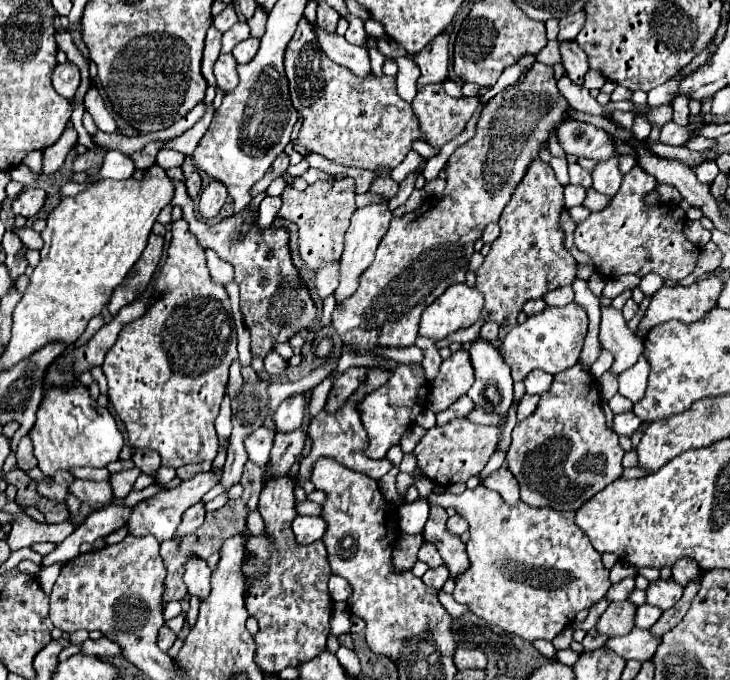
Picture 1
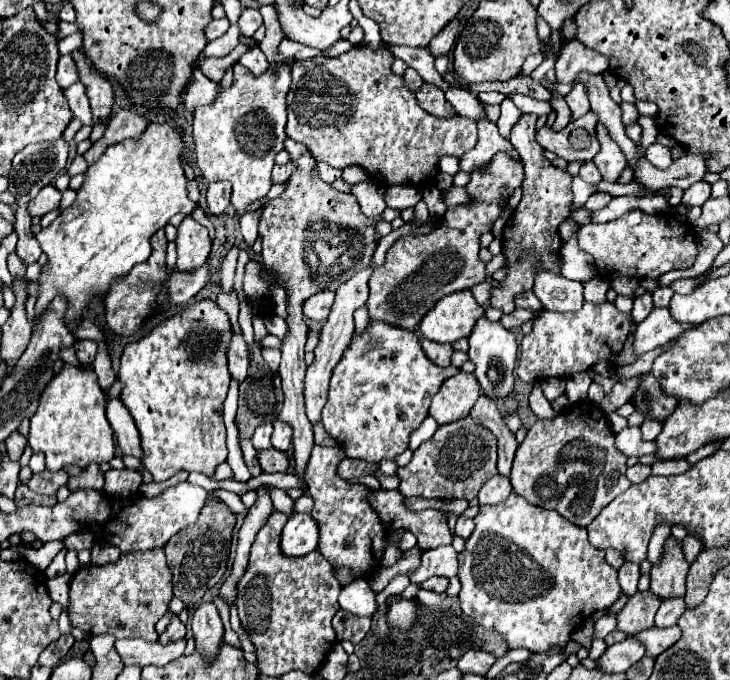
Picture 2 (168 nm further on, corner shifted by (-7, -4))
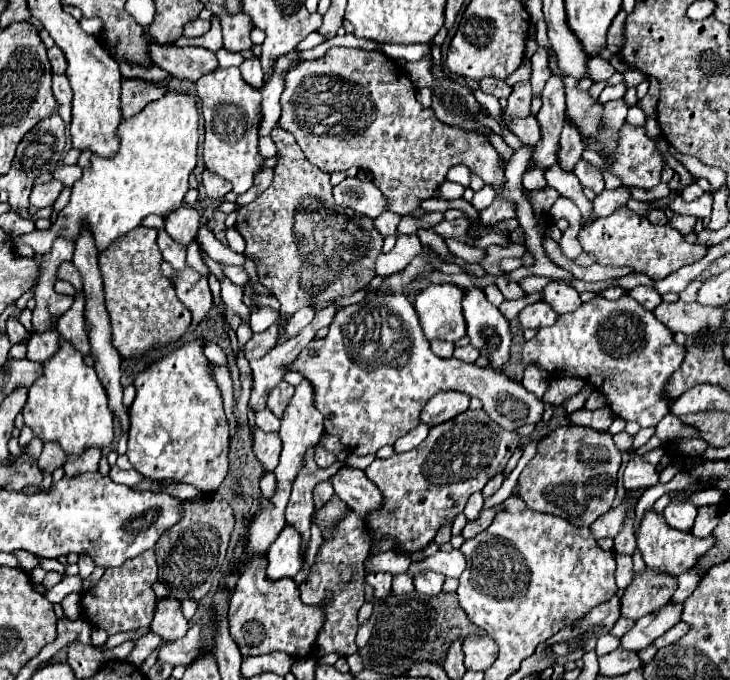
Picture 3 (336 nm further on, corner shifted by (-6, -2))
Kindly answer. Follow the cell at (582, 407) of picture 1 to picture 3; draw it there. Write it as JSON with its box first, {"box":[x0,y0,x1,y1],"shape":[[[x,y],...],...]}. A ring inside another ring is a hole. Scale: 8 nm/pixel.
{"box":[519,426,621,526],"shape":[[[557,426],[537,442],[535,458],[525,466],[519,478],[519,496],[531,510],[567,518],[573,526],[591,526],[601,514],[611,510],[617,488],[617,472],[621,468],[621,452],[613,444],[609,432],[587,426]]]}

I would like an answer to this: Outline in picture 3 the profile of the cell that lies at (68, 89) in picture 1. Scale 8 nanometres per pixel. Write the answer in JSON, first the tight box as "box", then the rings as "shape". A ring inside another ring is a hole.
{"box":[49,48,67,74],"shape":[[[49,48],[49,62],[53,66],[53,72],[55,74],[65,74],[65,68],[67,68],[67,60],[63,56],[63,52],[59,48]]]}

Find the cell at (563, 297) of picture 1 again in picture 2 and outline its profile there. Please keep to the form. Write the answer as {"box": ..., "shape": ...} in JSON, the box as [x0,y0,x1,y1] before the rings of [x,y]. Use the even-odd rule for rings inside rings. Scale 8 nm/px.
{"box":[534,270,584,312],"shape":[[[550,270],[536,272],[534,294],[540,298],[544,310],[552,312],[576,312],[584,304],[582,284]]]}

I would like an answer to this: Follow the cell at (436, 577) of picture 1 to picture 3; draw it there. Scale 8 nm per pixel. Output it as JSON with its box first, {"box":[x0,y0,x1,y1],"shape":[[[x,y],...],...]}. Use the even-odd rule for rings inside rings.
{"box":[413,572,445,596],"shape":[[[425,572],[425,574],[419,574],[419,576],[413,578],[415,590],[419,594],[425,594],[425,596],[439,594],[441,588],[443,588],[443,582],[445,582],[445,576],[437,574],[437,572]]]}

